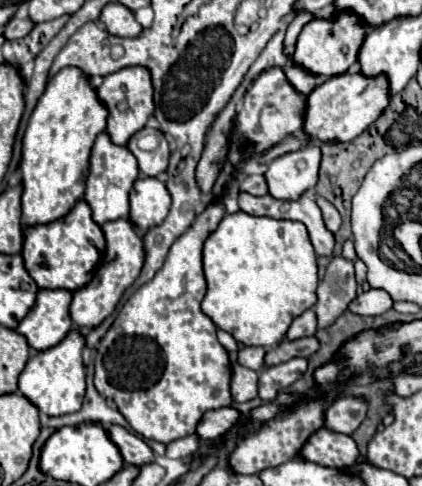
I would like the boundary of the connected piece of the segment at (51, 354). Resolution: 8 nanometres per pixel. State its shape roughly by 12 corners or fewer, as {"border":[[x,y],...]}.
{"border":[[78,327],[38,351],[18,389],[46,415],[82,407]]}

